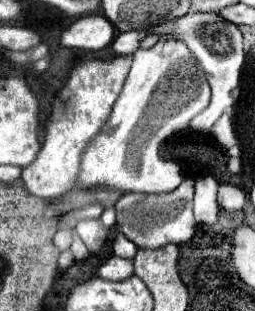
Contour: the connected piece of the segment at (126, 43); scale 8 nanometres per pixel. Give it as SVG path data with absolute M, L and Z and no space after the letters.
M125 32L119 34L113 42L111 42L111 50L115 54L133 54L139 48L139 40L145 36L147 32Z

